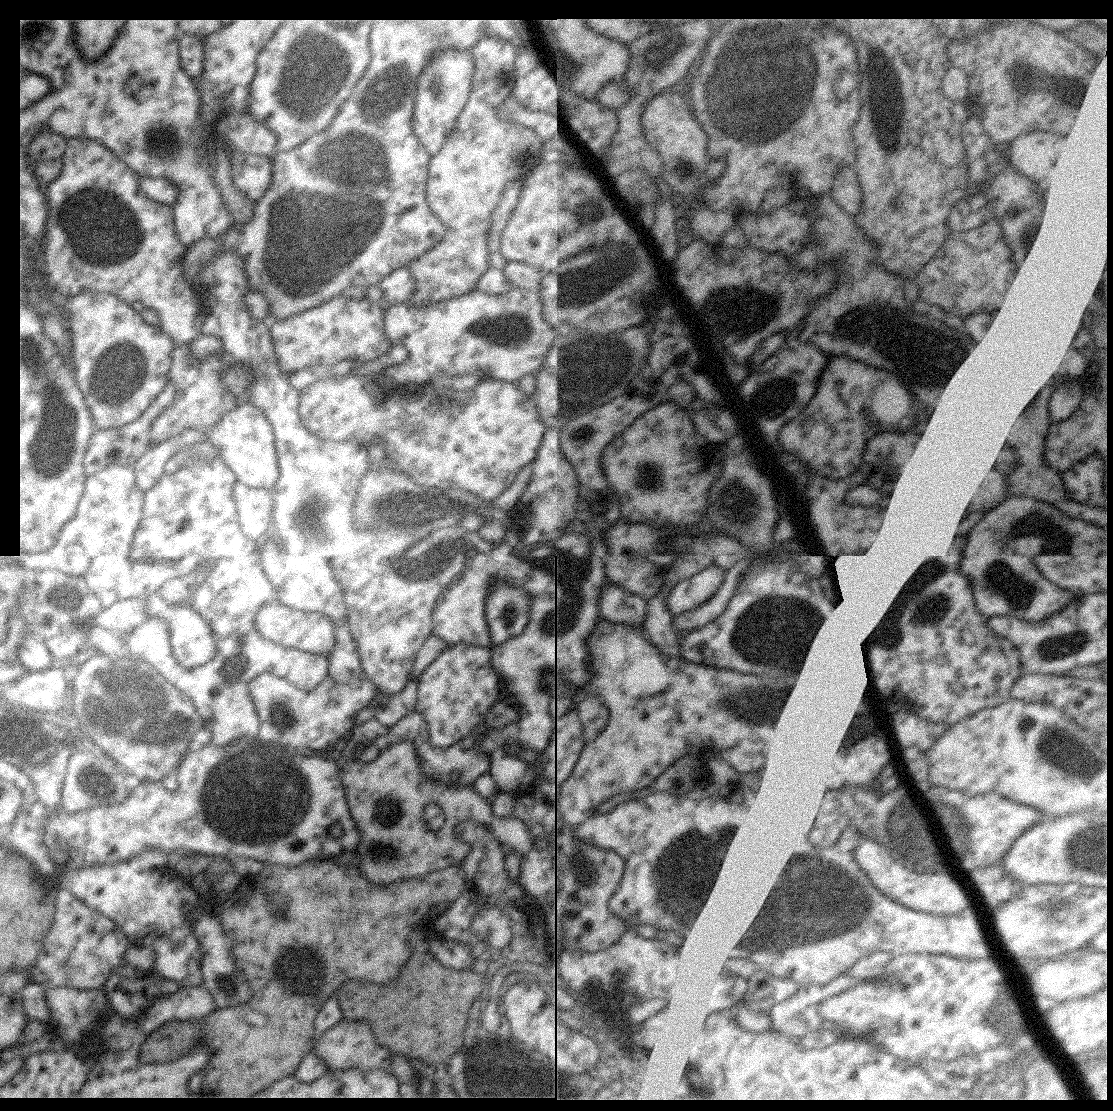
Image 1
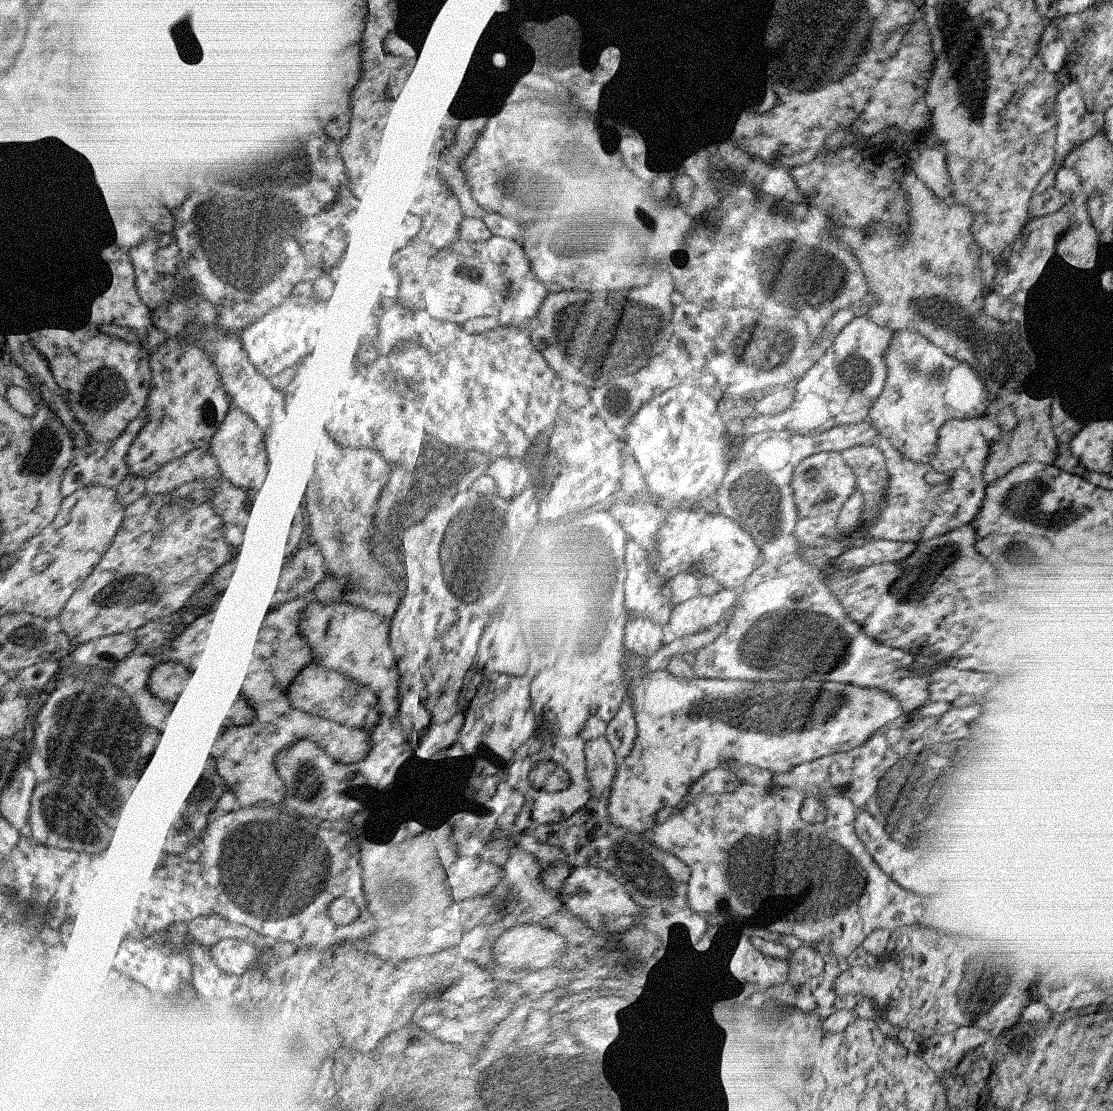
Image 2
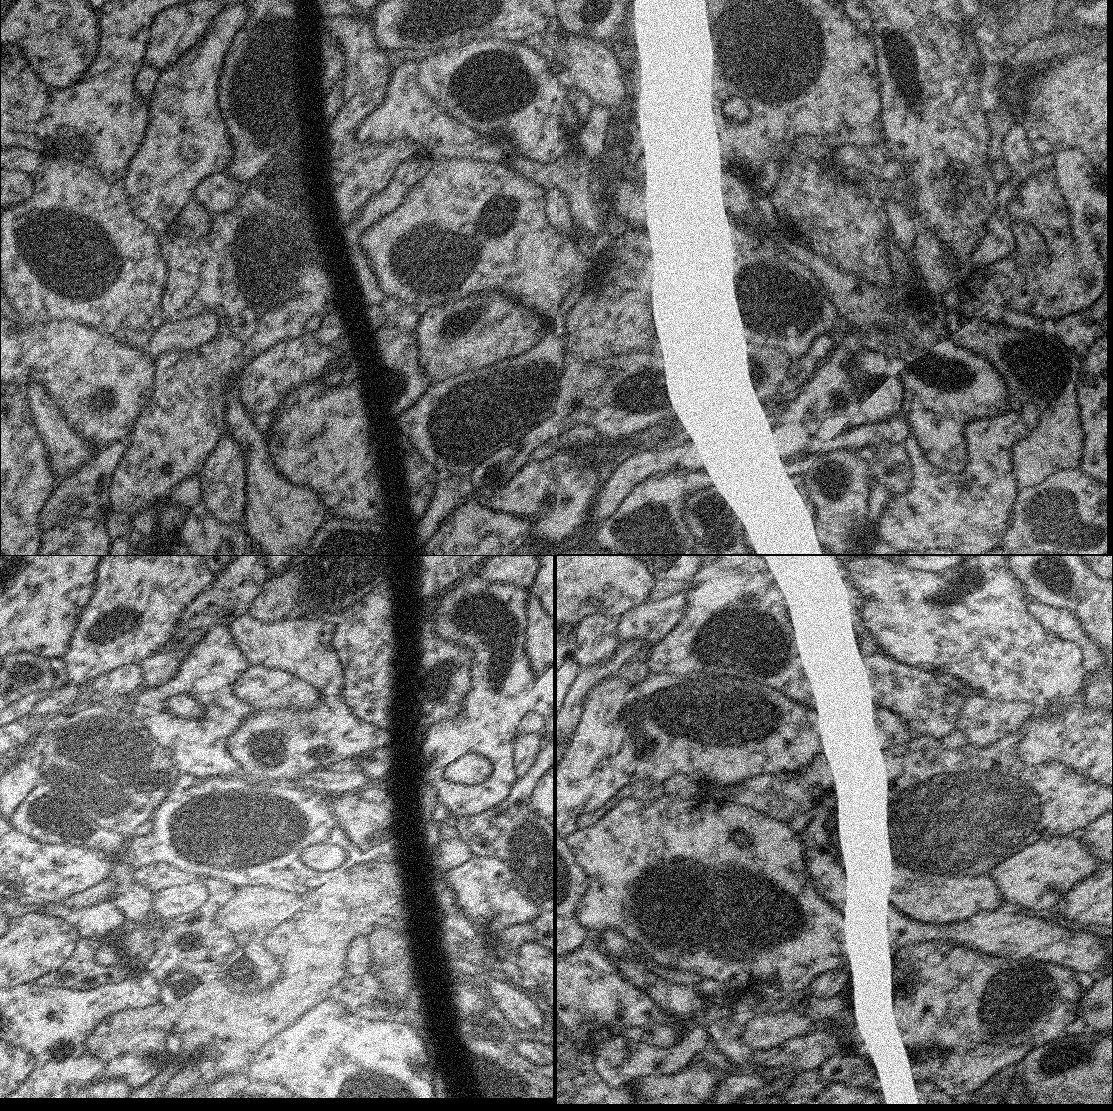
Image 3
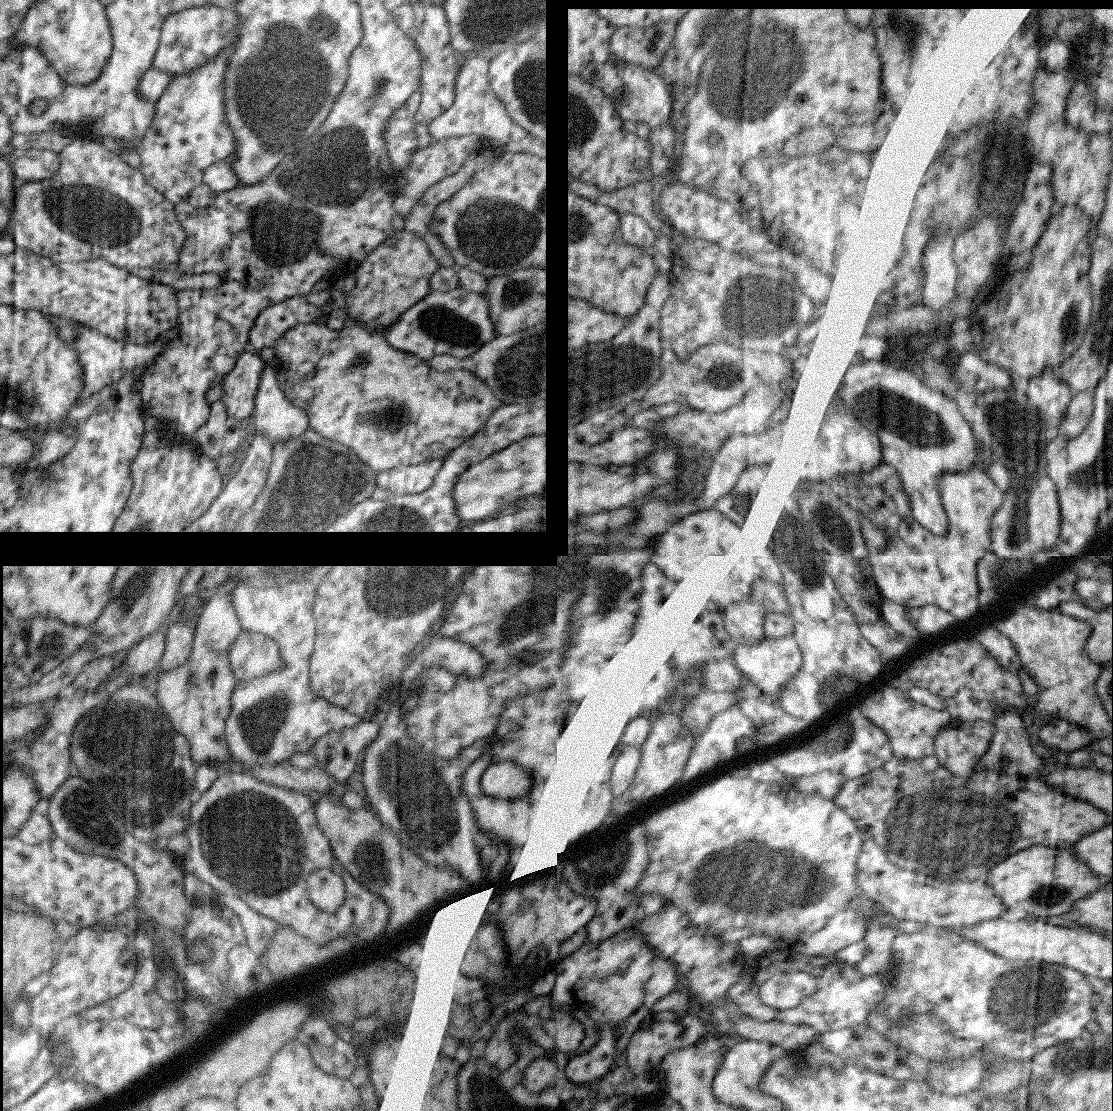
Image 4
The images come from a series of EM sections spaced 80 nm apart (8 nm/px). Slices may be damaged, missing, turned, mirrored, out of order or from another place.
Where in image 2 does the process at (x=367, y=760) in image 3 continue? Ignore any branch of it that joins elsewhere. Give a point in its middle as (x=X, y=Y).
(x=437, y=736)

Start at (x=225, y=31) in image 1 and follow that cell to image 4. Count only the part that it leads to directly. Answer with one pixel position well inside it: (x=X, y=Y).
(x=190, y=136)

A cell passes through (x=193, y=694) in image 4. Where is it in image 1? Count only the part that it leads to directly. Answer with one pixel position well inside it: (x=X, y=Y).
(x=238, y=586)

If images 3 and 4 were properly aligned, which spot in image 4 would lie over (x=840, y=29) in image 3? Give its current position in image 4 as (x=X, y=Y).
(x=831, y=22)

